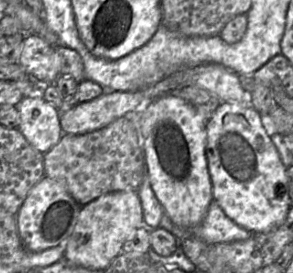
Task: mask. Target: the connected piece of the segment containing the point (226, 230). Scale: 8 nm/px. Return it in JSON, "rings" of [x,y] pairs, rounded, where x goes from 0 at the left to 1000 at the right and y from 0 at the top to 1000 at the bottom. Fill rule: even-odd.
{"rings":[[[730,733],[717,744],[696,802],[669,828],[608,832],[560,773],[539,832],[587,850],[608,879],[676,872],[706,894],[823,883],[863,857],[788,806]]]}

